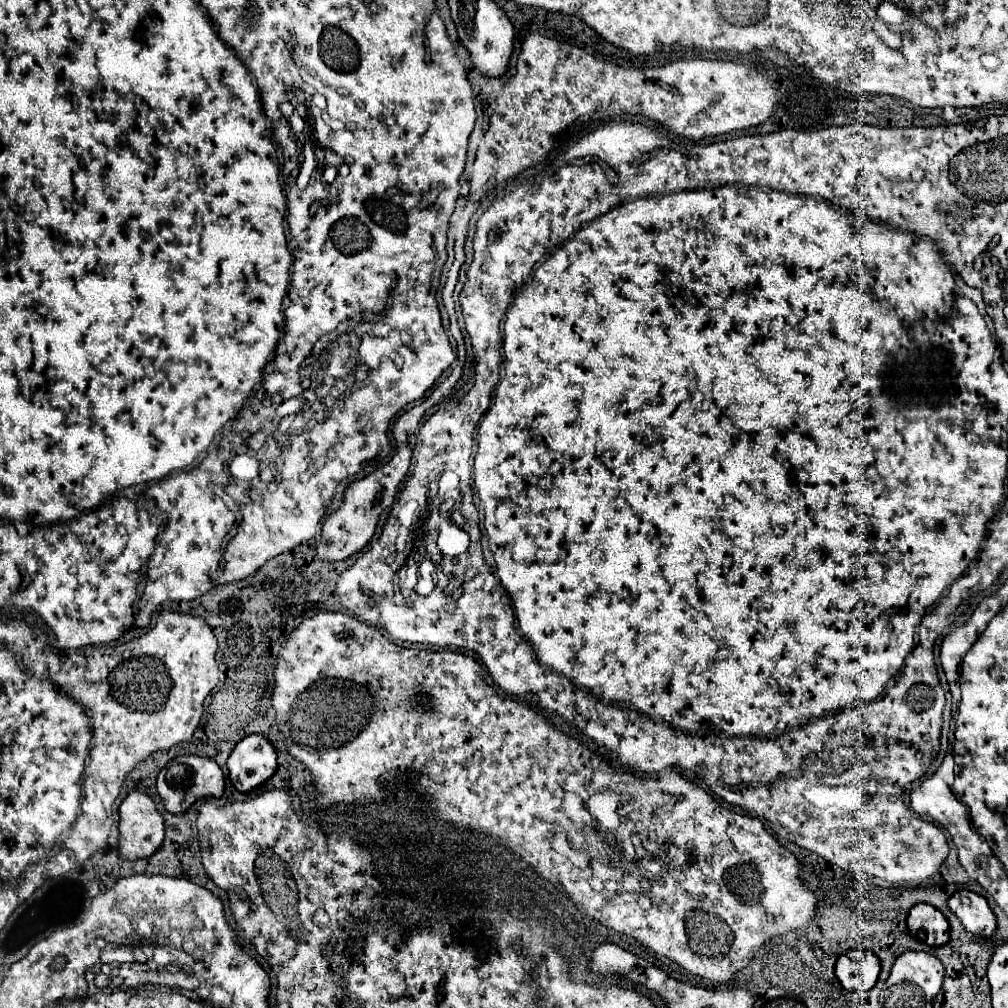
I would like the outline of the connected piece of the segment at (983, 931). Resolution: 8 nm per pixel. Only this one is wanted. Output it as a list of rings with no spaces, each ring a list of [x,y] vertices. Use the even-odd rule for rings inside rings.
[[[956,891],[948,899],[950,911],[960,919],[966,931],[978,937],[990,937],[996,929],[996,917],[984,897],[972,891]]]

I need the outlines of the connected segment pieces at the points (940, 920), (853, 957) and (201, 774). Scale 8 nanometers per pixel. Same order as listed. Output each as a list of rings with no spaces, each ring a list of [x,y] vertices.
[[[918,903],[912,907],[910,915],[908,915],[908,931],[910,935],[920,941],[926,943],[930,947],[938,947],[944,945],[948,941],[948,921],[944,919],[944,915],[926,903]]]
[[[850,949],[838,957],[838,979],[844,989],[868,991],[874,987],[880,973],[880,959],[868,949]]]
[[[180,755],[174,757],[172,761],[168,761],[164,765],[164,769],[158,773],[158,793],[164,801],[164,807],[172,813],[184,813],[196,799],[212,795],[212,797],[220,797],[224,793],[224,773],[220,769],[220,765],[210,759],[210,757],[202,757],[202,755]]]

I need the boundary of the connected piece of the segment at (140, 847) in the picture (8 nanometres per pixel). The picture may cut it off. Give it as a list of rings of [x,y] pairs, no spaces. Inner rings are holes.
[[[132,789],[118,813],[118,851],[122,859],[144,859],[160,849],[164,841],[164,817],[148,793]]]

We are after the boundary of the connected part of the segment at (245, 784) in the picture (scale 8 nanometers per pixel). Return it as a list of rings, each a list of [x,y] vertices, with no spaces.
[[[248,735],[228,757],[232,785],[246,793],[268,781],[278,769],[278,751],[264,735]]]

